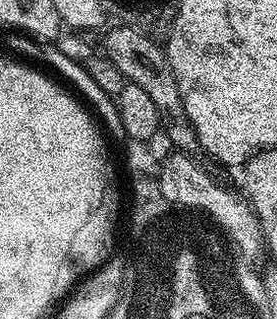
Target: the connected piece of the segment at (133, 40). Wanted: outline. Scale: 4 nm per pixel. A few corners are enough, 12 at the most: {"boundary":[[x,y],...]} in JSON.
{"boundary":[[128,25],[104,56],[144,88],[178,152],[198,150],[162,46]]}

